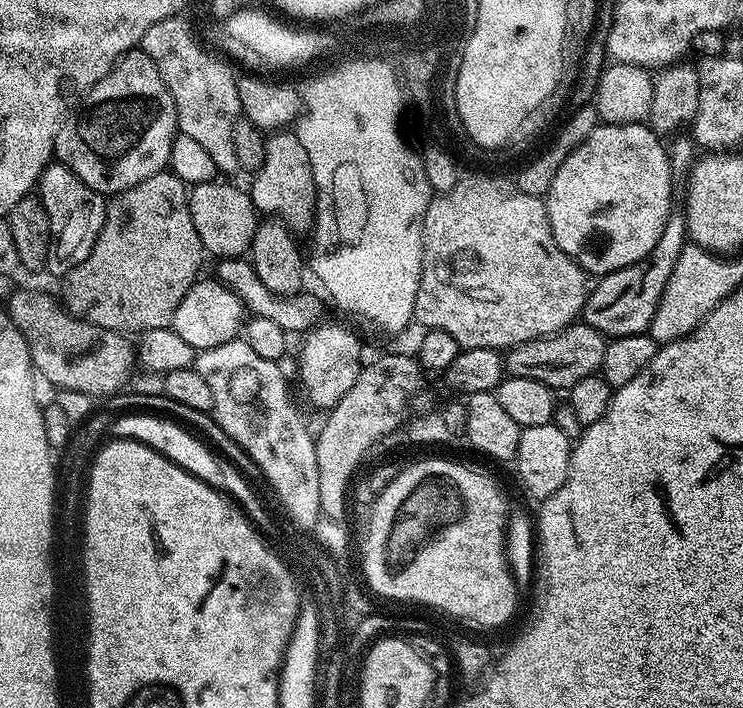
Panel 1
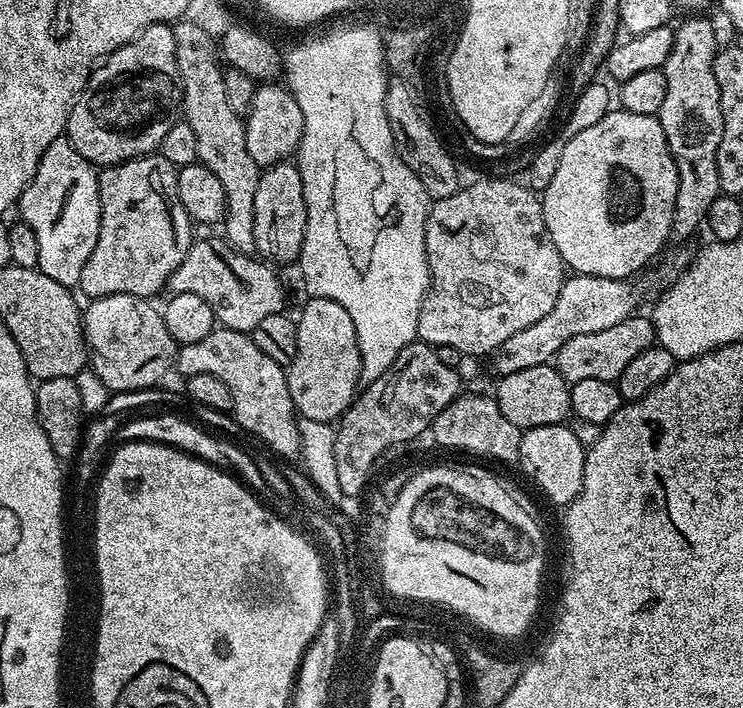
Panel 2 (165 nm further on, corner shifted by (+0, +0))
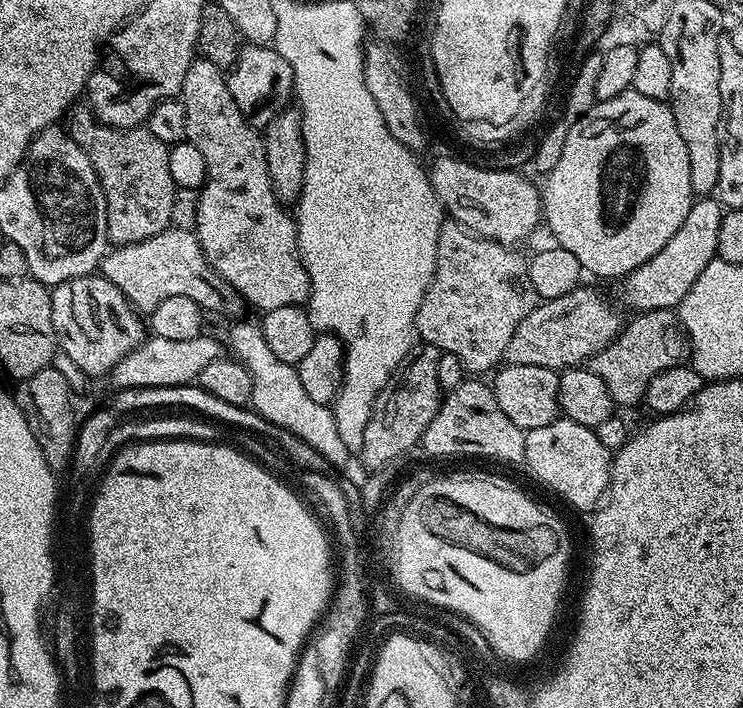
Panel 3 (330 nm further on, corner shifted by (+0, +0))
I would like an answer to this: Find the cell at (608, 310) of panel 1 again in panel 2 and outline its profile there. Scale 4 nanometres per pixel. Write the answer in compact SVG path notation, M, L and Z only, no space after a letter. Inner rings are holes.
M692 14L674 31L674 46L664 63L666 74L666 98L659 110L662 134L666 134L666 146L676 163L678 170L678 198L674 202L674 222L671 239L688 240L695 234L696 228L705 227L710 206L722 194L718 186L718 142L722 142L722 102L718 90L718 78L714 78L714 62L718 55L716 32L707 20L707 15Z

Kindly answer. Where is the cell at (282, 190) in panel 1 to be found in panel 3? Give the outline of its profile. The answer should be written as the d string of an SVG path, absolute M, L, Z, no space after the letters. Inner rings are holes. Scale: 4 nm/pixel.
M248 44L241 47L226 79L238 110L248 123L257 126L270 123L279 112L289 107L294 96L290 62L286 62L286 58L282 58L282 54L275 47L267 44Z

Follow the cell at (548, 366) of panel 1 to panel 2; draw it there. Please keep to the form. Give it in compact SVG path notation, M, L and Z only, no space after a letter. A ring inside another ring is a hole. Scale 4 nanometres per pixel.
M633 314L618 326L609 326L607 330L597 330L594 334L578 334L578 338L570 338L562 350L558 350L554 366L562 374L569 385L583 382L586 378L602 378L603 380L619 381L622 370L626 370L631 359L642 354L642 350L656 344L656 331L647 315Z

